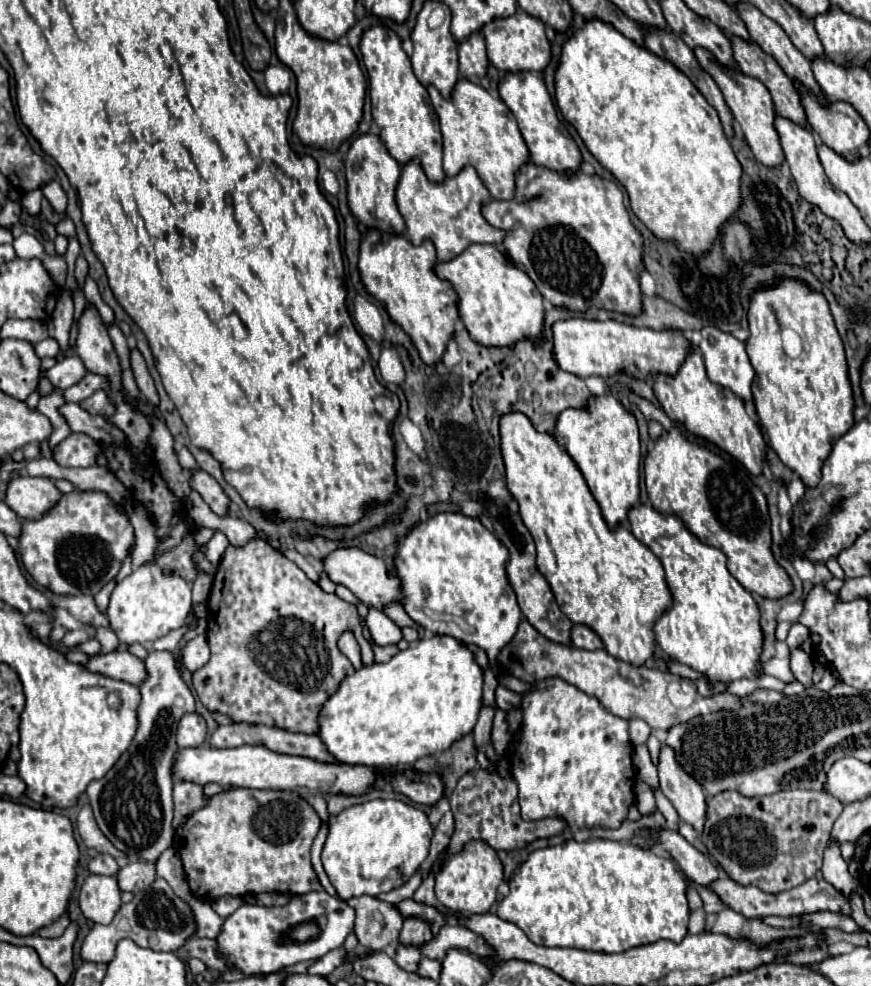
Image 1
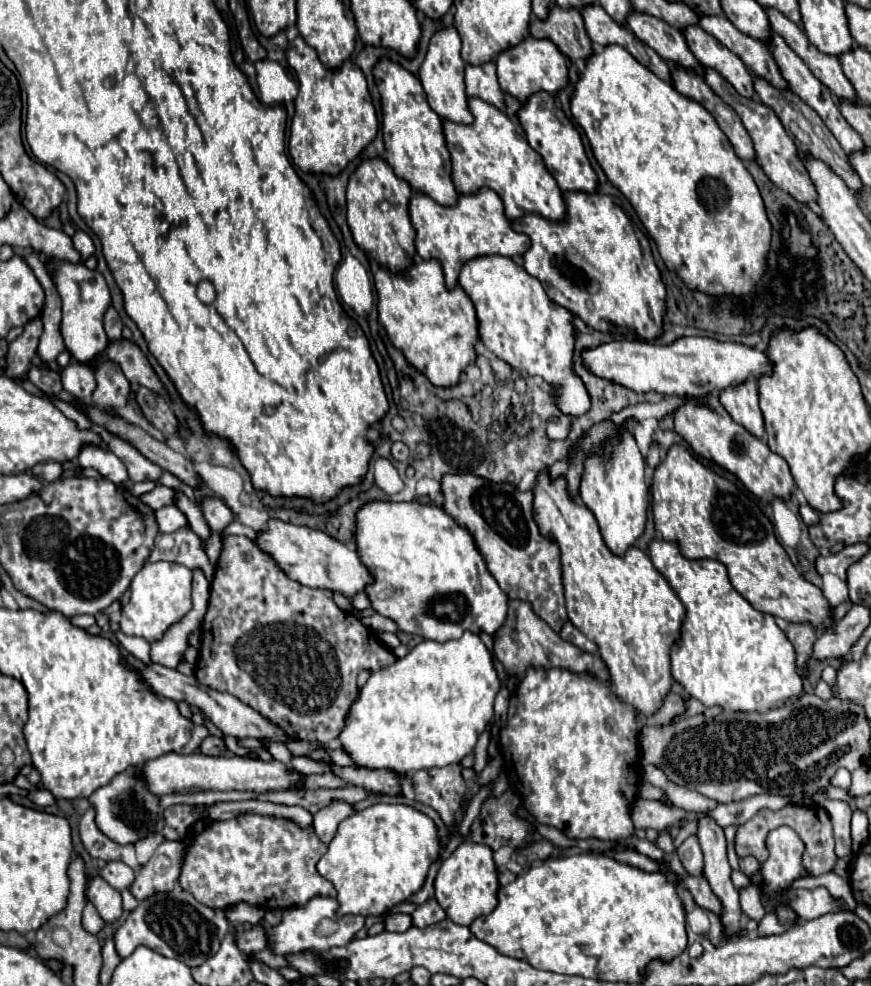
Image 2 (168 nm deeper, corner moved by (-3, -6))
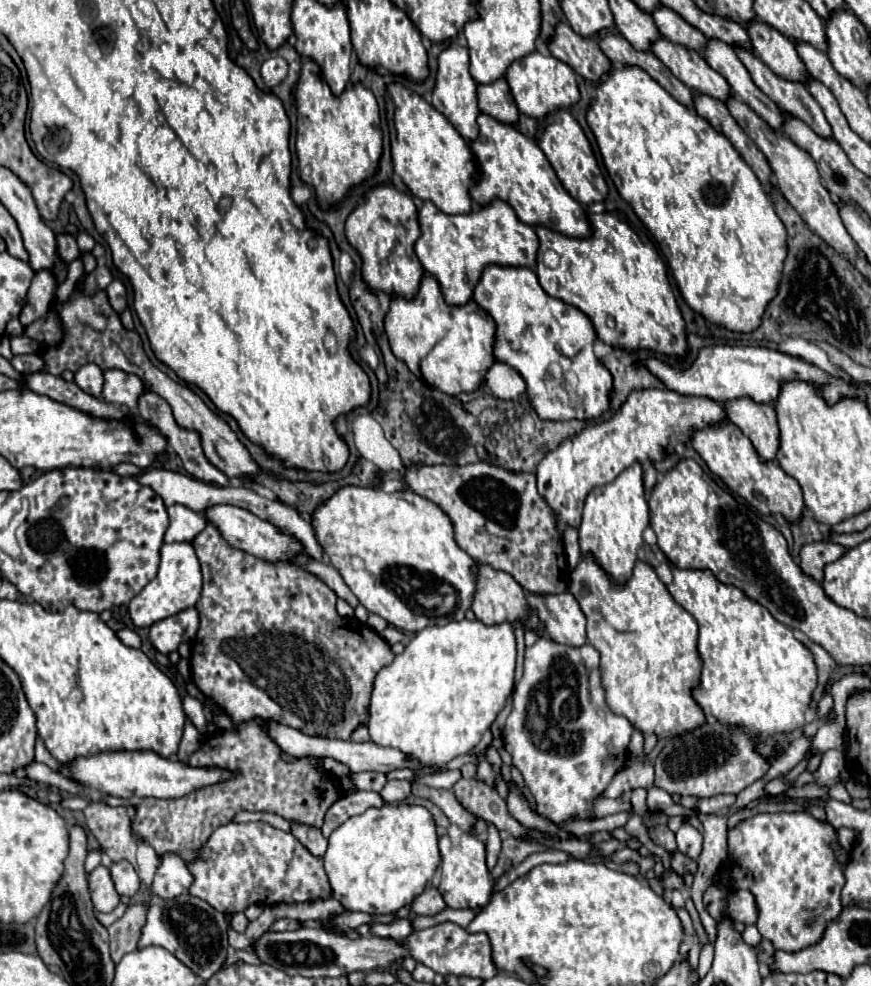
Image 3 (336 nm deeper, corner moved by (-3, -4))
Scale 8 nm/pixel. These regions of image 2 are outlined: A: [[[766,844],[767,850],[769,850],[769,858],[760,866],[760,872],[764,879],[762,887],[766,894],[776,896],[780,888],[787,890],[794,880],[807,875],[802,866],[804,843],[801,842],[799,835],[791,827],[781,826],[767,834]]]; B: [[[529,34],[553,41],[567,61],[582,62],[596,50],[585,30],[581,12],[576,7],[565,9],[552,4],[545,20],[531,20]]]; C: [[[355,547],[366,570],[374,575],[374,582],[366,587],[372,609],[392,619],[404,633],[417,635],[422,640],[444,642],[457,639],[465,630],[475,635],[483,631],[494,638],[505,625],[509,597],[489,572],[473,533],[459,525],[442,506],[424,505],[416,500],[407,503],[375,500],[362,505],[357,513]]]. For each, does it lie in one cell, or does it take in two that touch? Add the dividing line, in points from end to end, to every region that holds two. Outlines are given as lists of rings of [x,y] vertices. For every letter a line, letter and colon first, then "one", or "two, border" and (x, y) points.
A: one
B: one
C: one

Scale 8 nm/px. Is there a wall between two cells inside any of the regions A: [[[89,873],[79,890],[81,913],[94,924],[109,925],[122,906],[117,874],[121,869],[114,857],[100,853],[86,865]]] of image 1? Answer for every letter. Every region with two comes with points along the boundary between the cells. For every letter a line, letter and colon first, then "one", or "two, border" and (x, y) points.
A: two, border (89, 873), (103, 874), (116, 876)

